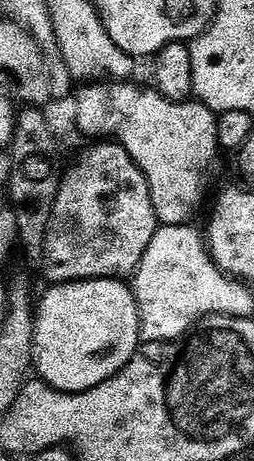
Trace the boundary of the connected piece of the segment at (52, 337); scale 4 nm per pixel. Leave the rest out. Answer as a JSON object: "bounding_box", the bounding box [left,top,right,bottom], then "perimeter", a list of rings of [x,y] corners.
{"bounding_box":[32,277,140,393],"perimeter":[[[100,277],[96,281],[64,281],[51,284],[49,288],[50,290],[43,295],[42,301],[40,297],[36,305],[36,316],[34,319],[34,359],[32,365],[36,373],[38,369],[37,376],[45,381],[47,385],[51,385],[53,389],[58,389],[64,393],[84,393],[92,387],[104,383],[110,377],[116,376],[134,358],[135,353],[138,352],[140,348],[140,336],[137,299],[133,288],[129,284],[108,277]]]}

